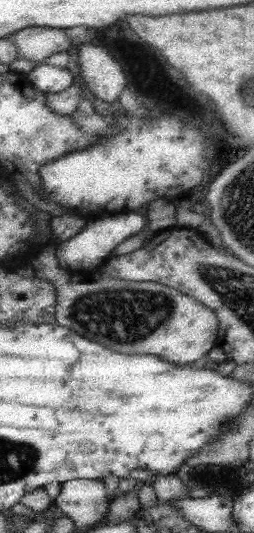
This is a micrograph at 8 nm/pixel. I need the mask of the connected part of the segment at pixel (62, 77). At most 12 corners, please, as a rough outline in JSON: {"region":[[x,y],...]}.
{"region":[[37,64],[25,76],[44,95],[73,85],[67,68]]}

